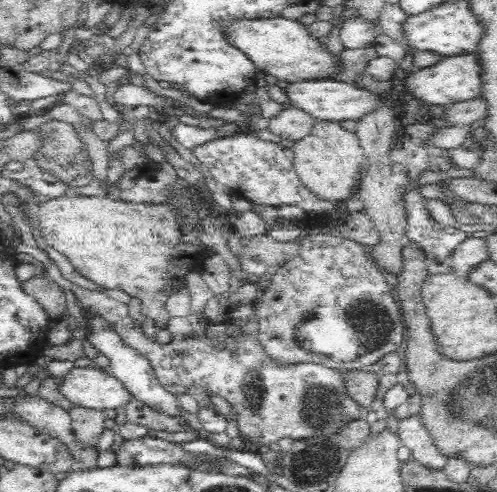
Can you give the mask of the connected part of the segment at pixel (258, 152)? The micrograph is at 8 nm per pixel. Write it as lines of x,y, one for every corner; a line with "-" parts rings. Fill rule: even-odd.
243,130
238,135
208,141
196,146
192,152
206,165
218,186
250,203
276,209
283,205
298,206
308,214
330,214
340,208
340,202
324,201
302,183
294,168
293,151
290,148
256,139
248,131

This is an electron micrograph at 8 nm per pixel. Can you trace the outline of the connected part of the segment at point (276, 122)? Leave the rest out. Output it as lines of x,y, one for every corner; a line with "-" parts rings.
295,108
282,109
268,122
268,132
278,136
281,140
300,140
307,135
309,128
315,121
306,113

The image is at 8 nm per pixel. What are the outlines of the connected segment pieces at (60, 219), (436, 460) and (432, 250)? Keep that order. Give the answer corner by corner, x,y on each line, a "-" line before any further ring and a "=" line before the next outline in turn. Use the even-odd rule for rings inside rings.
64,194
58,198
41,199
36,205
36,224
40,235
47,245
66,256
74,270
106,290
123,290
130,296
141,299
143,316
148,316
158,330
168,328
171,316
165,307
168,296
176,290
186,287
188,272
202,272
203,260
207,252
191,244
180,244
180,232
175,212
164,204
135,204
124,200
100,198
98,196
71,196
=
417,416
399,422
398,439
411,454
411,457
431,472
444,469
447,459
432,444
426,427
=
415,186
404,195
403,199
406,215
405,232
410,244
422,253
427,265
449,261
456,248
467,240
469,235
434,222
424,208
425,200
418,197

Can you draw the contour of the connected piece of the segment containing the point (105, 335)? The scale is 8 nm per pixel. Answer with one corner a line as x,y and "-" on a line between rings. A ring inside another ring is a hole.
90,320
90,336
88,341
98,350
102,352
110,360
108,372
117,378
122,386
131,396
134,396
154,407
160,409
170,415
180,416
182,411
178,408
178,403
174,394
167,391
157,380
154,367
149,360
140,356
140,354
132,348
127,348
118,334
110,332
103,322

